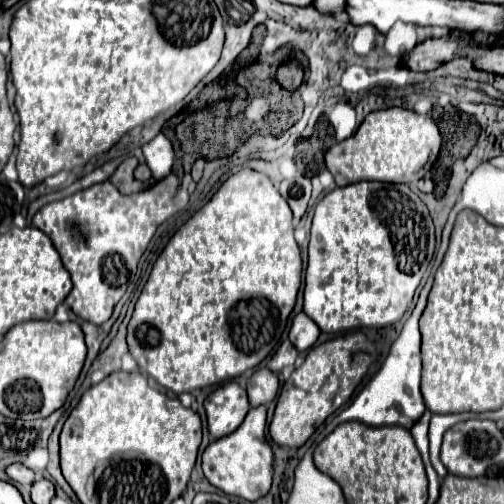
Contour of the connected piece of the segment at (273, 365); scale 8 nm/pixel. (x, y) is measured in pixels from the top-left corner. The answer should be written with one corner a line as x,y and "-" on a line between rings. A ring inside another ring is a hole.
285,340
285,342
279,346
279,350
273,354
273,358
269,360
267,366
269,366
269,370
273,370
275,374
279,374
283,368
293,366
295,360
297,360
297,350
295,350
295,346
293,346
289,340

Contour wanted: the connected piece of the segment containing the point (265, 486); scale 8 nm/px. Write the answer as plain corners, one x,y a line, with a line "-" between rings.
251,408
245,422
231,436
219,438
209,444
203,452
203,474
205,478
219,490
229,496
237,496
249,502
265,496
273,482
273,450
265,438
267,424
267,408

